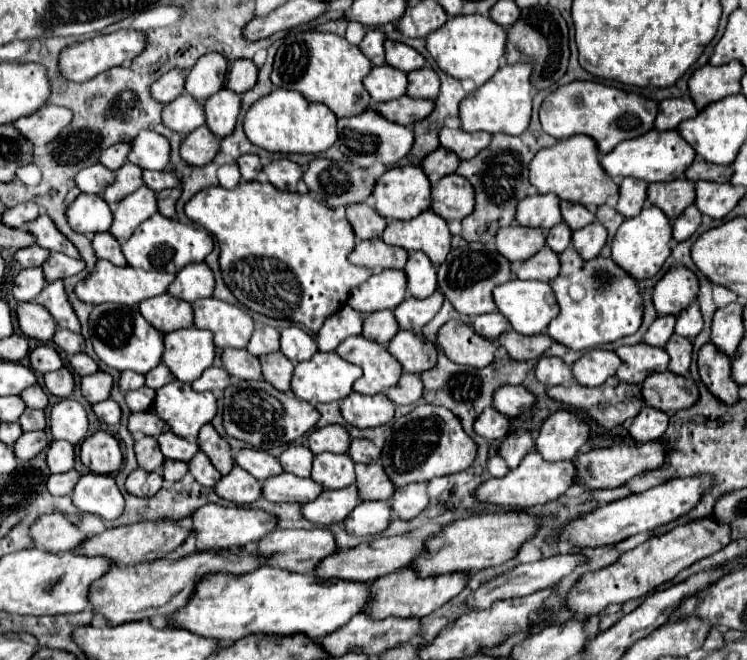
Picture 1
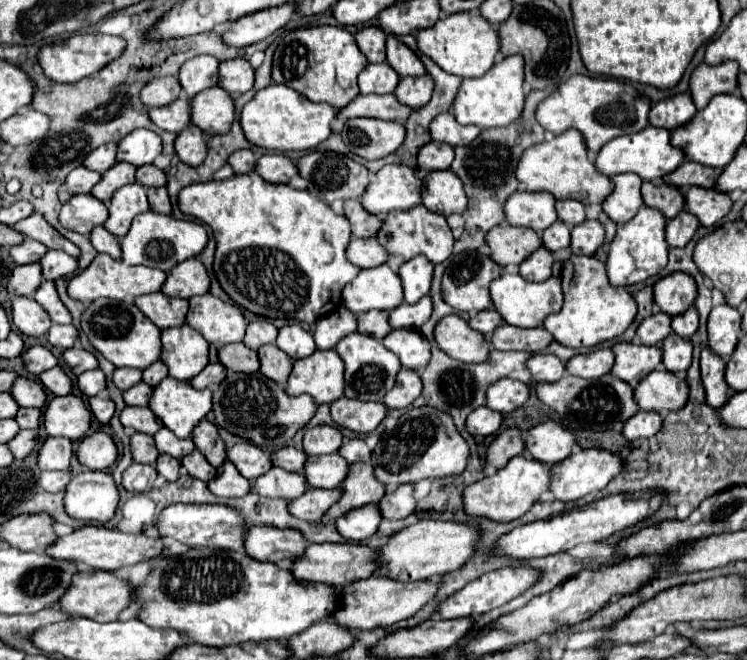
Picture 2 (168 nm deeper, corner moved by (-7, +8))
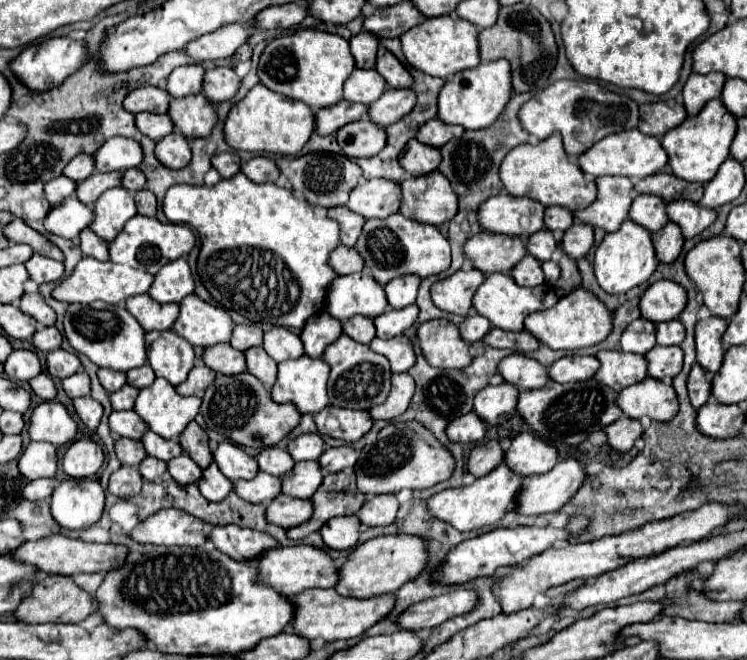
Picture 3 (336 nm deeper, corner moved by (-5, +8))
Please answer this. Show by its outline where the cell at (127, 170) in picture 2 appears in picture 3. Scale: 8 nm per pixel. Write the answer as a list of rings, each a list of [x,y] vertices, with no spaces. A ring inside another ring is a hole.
[[[110,171],[110,173],[92,173],[92,177],[84,179],[78,183],[76,189],[76,197],[84,203],[84,205],[94,205],[96,199],[112,189],[112,187],[120,187],[122,185],[122,171]]]

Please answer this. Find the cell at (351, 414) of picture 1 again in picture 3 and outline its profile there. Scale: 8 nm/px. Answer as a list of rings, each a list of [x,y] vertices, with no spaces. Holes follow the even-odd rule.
[[[326,405],[326,409],[316,415],[316,425],[322,435],[330,435],[346,443],[358,441],[372,429],[372,423],[374,419],[368,411],[356,411],[348,407]]]

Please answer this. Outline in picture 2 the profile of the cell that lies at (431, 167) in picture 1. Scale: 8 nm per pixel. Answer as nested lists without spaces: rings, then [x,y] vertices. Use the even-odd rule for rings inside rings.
[[[430,141],[430,143],[422,145],[422,149],[418,149],[418,167],[416,169],[422,171],[424,175],[428,175],[432,171],[448,169],[452,161],[454,161],[454,149],[450,145]]]

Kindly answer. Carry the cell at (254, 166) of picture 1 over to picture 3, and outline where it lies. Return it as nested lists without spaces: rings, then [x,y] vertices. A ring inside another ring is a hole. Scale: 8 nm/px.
[[[220,153],[216,157],[212,157],[212,167],[224,177],[232,177],[240,171],[240,157],[236,153]]]

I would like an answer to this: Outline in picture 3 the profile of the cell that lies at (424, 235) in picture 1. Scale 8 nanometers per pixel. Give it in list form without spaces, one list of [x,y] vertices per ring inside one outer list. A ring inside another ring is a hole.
[[[392,213],[386,219],[368,219],[354,247],[364,257],[372,277],[376,277],[376,281],[382,285],[400,275],[416,273],[420,277],[428,277],[438,275],[450,267],[450,243],[438,231],[438,227],[408,219],[402,213]]]

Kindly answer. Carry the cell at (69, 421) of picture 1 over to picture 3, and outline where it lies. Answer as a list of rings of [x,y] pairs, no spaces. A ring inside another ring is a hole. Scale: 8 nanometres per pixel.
[[[44,401],[40,403],[32,417],[28,433],[32,441],[48,441],[56,447],[70,443],[78,431],[76,421],[72,419],[66,405],[58,401]]]

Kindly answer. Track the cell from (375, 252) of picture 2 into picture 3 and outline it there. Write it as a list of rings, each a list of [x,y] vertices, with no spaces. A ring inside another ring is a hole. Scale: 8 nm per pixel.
[[[338,245],[338,247],[332,251],[330,265],[332,265],[332,269],[336,269],[338,275],[348,275],[348,273],[362,271],[362,269],[364,269],[364,259],[360,257],[360,253],[358,253],[354,247]]]

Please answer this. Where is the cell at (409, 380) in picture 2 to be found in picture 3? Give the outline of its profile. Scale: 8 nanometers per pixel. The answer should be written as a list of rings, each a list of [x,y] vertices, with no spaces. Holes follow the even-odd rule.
[[[394,373],[388,399],[380,405],[374,405],[370,409],[370,415],[374,419],[394,419],[394,417],[402,415],[410,405],[414,389],[416,389],[416,383],[412,381],[410,373]]]

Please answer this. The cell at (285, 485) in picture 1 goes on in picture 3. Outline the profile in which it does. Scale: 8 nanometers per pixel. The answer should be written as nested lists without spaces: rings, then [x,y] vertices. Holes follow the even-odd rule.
[[[260,471],[254,479],[250,481],[236,481],[234,483],[234,491],[250,503],[262,503],[268,505],[274,497],[278,497],[282,493],[282,481],[280,477],[268,475],[264,471]]]

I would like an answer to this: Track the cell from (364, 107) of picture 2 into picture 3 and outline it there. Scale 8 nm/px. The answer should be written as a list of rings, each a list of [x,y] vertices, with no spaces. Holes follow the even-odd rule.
[[[340,101],[338,105],[332,105],[328,109],[318,109],[316,113],[316,133],[318,135],[332,135],[340,127],[358,121],[362,117],[368,117],[368,105],[352,103],[352,101]]]

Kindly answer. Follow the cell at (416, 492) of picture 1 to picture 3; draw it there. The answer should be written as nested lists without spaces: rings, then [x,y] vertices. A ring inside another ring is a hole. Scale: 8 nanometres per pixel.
[[[372,495],[360,509],[360,523],[364,527],[378,527],[378,525],[392,525],[400,503],[396,495]]]

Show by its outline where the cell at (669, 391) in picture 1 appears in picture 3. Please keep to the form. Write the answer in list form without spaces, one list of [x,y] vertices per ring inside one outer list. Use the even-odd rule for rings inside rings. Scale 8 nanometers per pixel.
[[[646,377],[644,381],[630,385],[618,393],[620,409],[632,419],[650,417],[656,421],[670,421],[678,413],[678,395],[672,385],[660,379]]]

